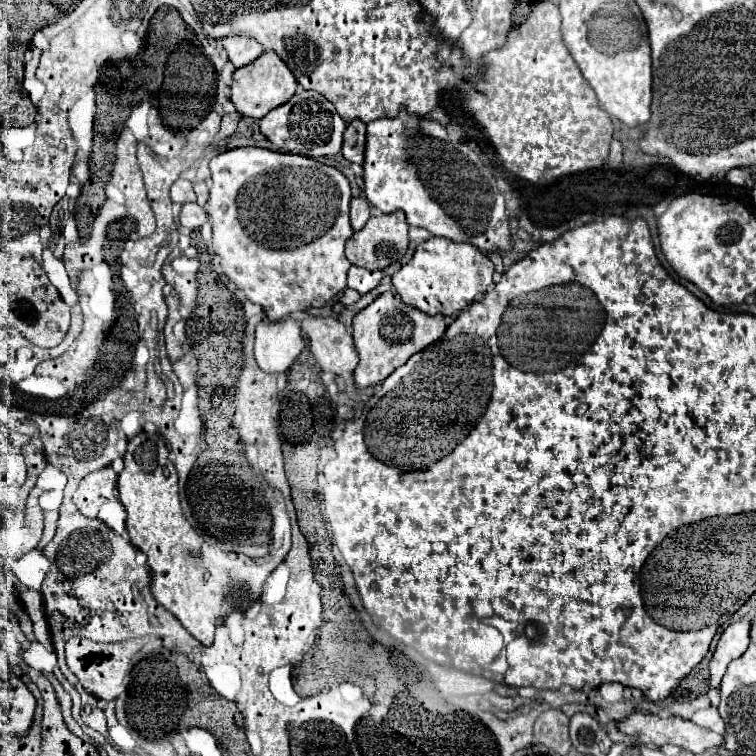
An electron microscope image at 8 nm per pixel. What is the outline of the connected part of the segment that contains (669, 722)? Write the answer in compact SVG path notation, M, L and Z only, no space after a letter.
M630 713L626 719L618 721L618 731L634 737L642 745L662 747L672 743L692 753L702 753L724 743L722 735L702 729L692 721L680 717L662 719L652 713Z

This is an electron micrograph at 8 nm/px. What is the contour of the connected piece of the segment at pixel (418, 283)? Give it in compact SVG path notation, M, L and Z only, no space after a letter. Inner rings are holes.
M444 237L422 241L412 259L392 275L392 285L406 305L418 307L428 315L460 313L462 305L470 305L492 285L494 263L484 251L470 243L452 243Z

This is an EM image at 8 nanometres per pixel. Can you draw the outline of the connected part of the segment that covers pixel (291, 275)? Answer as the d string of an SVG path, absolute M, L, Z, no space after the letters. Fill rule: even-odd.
M236 147L232 151L216 155L210 161L210 171L212 171L212 187L208 199L208 214L214 229L214 239L212 239L214 251L220 257L220 265L226 277L238 287L238 291L244 293L248 301L264 309L268 321L280 321L286 319L290 313L312 307L324 307L346 289L346 269L350 267L350 263L344 255L344 243L352 235L352 227L348 221L348 205L352 193L348 179L336 167L318 163L310 157L298 154L278 153L262 147ZM240 221L256 229L256 239L264 247L252 239L252 229L242 227Z

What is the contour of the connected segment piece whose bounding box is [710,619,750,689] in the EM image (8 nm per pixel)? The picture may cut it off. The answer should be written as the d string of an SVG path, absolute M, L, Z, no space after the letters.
M742 619L738 623L732 623L724 629L718 647L714 651L712 663L710 663L710 687L720 689L720 679L726 673L726 667L730 661L738 659L750 643L750 621Z

